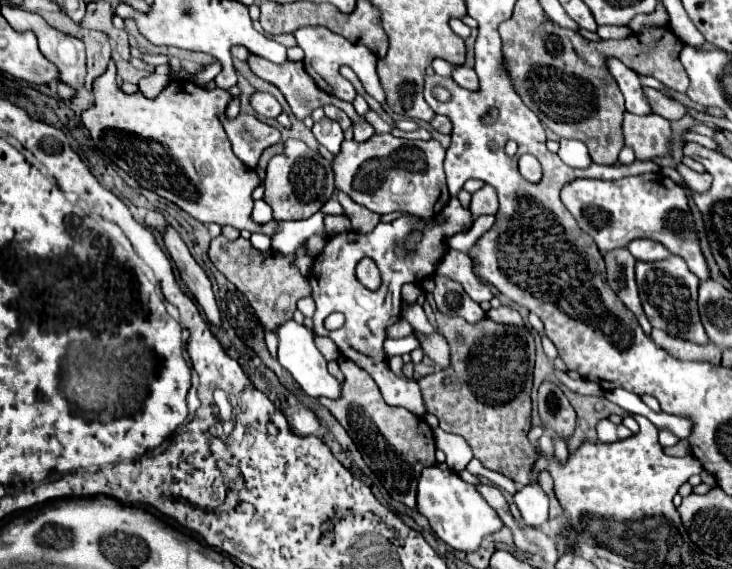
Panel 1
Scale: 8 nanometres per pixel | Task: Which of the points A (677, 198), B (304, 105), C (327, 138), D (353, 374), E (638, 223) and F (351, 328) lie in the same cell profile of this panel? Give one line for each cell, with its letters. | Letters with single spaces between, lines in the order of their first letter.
A E
B
C
D
F

